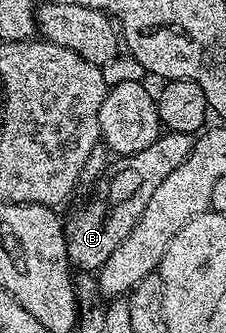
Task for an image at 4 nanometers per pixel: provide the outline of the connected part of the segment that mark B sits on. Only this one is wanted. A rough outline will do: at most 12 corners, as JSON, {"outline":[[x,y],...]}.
{"outline":[[196,135],[126,155],[65,222],[67,260],[98,272]]}

